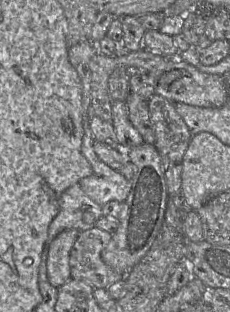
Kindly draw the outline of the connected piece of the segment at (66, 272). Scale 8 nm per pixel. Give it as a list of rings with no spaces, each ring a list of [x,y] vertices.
[[[66,229],[59,233],[50,244],[47,275],[49,283],[57,289],[71,278],[70,252],[79,233],[77,229]]]

